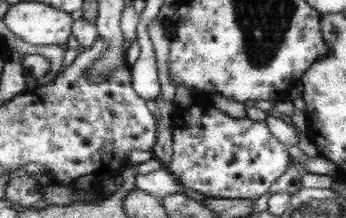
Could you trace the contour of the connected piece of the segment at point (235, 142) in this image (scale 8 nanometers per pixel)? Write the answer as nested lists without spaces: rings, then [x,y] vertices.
[[[199,98],[188,108],[176,110],[173,122],[173,157],[169,172],[178,182],[203,194],[207,198],[228,198],[256,200],[266,194],[270,187],[291,167],[292,159],[288,146],[282,144],[268,129],[265,121],[246,118],[232,118],[228,113],[214,108],[214,105]]]

